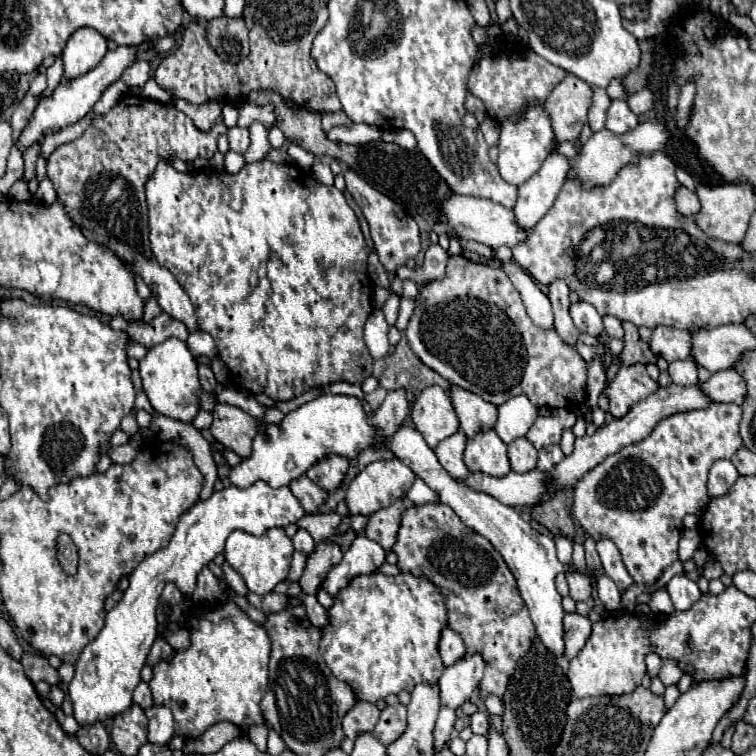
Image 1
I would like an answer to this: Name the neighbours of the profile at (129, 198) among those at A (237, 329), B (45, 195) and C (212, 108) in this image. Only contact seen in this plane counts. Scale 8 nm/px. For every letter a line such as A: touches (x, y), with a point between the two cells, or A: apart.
A: touches (154, 253)
B: touches (52, 186)
C: touches (193, 121)

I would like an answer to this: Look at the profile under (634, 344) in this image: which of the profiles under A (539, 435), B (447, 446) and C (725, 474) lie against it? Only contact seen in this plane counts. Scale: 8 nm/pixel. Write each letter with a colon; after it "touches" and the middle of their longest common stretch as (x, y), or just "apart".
A: apart
B: apart
C: apart

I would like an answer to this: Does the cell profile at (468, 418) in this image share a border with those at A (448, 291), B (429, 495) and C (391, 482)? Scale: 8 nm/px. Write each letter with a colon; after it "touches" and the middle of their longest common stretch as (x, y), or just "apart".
A: touches (476, 394)
B: apart
C: apart

